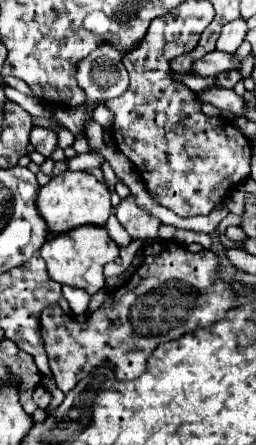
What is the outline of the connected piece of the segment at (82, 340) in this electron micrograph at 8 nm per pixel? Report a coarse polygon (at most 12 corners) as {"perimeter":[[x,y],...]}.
{"perimeter":[[174,240],[86,320],[40,316],[56,388],[132,380],[160,342],[236,304],[218,258]]}

